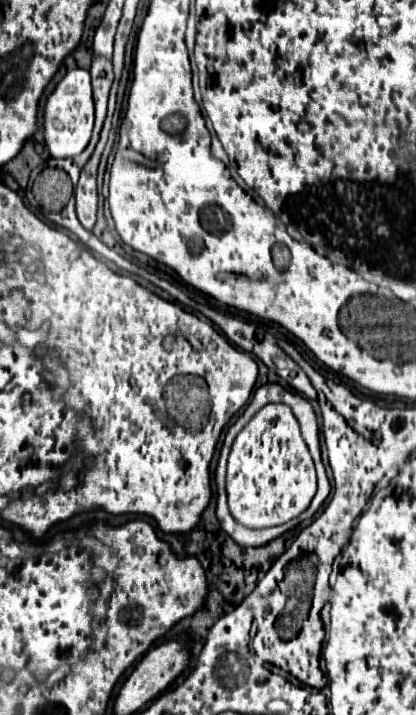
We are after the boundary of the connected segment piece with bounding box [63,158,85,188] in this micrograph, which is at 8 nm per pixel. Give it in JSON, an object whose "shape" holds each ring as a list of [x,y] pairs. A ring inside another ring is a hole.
{"shape":[[[67,158],[64,160],[63,170],[69,175],[72,185],[75,188],[85,163],[69,163],[69,159],[73,158]]]}

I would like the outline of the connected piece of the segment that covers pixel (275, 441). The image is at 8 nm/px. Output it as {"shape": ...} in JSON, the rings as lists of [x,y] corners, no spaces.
{"shape":[[[281,403],[263,407],[235,437],[229,453],[227,497],[233,519],[253,529],[287,523],[309,507],[315,491],[315,465],[295,415]]]}

